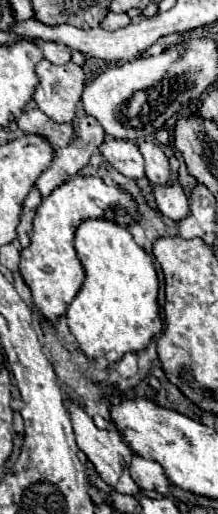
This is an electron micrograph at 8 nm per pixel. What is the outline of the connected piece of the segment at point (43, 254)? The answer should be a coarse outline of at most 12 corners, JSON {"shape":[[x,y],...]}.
{"shape":[[70,177],[42,199],[20,275],[50,323],[84,271],[86,219],[130,227],[138,203],[100,177]]}

